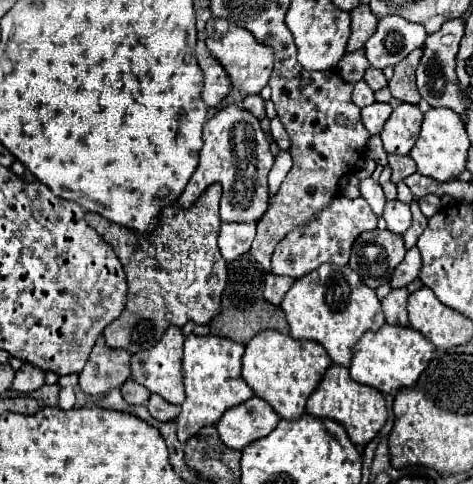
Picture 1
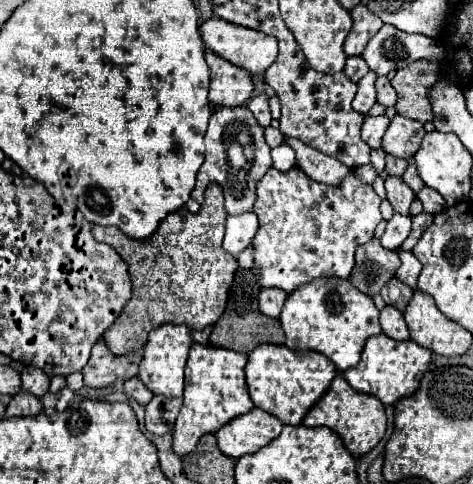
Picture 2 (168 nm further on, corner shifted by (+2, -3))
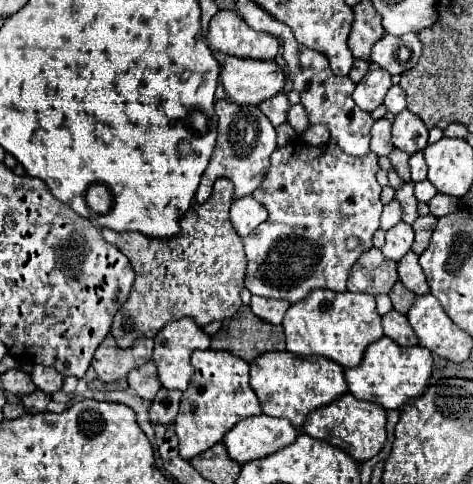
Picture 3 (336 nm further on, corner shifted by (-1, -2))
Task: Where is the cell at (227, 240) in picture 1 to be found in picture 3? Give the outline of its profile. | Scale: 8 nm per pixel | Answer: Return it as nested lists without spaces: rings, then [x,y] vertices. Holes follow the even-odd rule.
[[[253,196],[235,198],[231,204],[231,222],[241,238],[251,234],[265,218],[267,218],[267,210]]]

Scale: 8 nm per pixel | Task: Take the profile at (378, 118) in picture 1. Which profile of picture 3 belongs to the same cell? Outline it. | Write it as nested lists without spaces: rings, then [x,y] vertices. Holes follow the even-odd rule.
[[[381,118],[371,128],[371,152],[375,152],[377,156],[389,156],[393,148],[391,122],[387,118]]]

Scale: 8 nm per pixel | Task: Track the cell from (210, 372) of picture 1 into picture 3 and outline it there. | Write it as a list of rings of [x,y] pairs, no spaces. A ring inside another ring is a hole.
[[[197,350],[191,356],[195,368],[191,386],[181,396],[181,408],[175,418],[175,432],[179,436],[179,454],[183,460],[209,450],[219,444],[223,436],[243,418],[259,416],[261,404],[249,384],[249,364],[229,352]]]

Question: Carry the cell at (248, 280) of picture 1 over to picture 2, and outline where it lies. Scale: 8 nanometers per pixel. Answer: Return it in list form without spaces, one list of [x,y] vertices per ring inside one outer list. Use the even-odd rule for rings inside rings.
[[[238,269],[234,275],[234,283],[230,287],[230,299],[228,299],[226,311],[212,329],[212,335],[210,335],[212,345],[234,349],[238,353],[248,355],[256,345],[262,345],[262,343],[280,345],[280,343],[284,343],[284,331],[282,331],[280,321],[260,313],[258,293],[260,293],[260,287],[256,287],[256,275],[252,275],[252,269]]]

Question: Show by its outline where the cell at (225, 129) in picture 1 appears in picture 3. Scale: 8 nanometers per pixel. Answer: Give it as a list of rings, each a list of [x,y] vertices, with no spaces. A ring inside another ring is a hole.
[[[223,98],[215,104],[215,112],[219,118],[219,136],[217,136],[217,146],[213,150],[211,162],[201,178],[201,186],[195,196],[199,204],[203,204],[211,196],[213,182],[217,178],[229,178],[235,184],[235,198],[253,194],[253,190],[263,182],[263,178],[269,170],[271,152],[277,148],[275,126],[259,110],[259,106],[255,106],[255,104],[241,106],[241,104],[235,104],[227,98]]]

